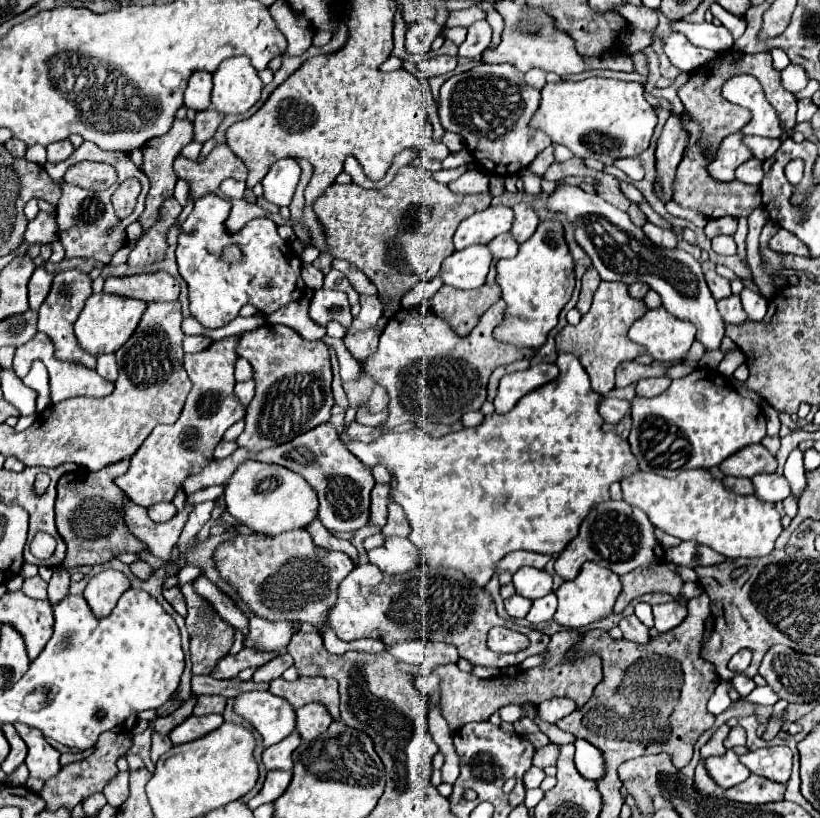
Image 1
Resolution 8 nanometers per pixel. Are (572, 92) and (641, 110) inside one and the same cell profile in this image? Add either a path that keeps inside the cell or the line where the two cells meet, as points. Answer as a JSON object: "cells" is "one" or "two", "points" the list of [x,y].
{"cells":"one","points":[[607,100]]}

